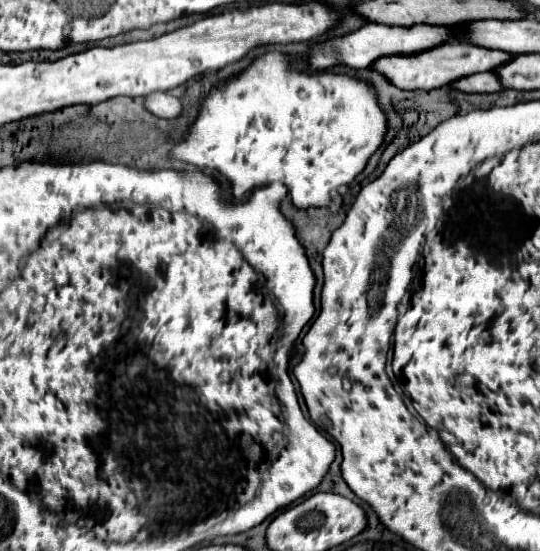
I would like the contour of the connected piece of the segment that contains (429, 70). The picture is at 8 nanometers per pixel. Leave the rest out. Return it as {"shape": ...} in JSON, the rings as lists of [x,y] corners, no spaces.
{"shape":[[[447,43],[447,47],[435,47],[433,51],[423,51],[423,55],[411,55],[411,59],[379,59],[373,69],[383,73],[393,85],[399,89],[437,89],[451,85],[463,77],[481,73],[483,67],[497,69],[499,65],[507,65],[515,55],[499,49],[487,49],[471,43]]]}

